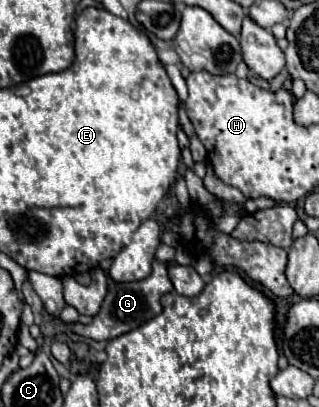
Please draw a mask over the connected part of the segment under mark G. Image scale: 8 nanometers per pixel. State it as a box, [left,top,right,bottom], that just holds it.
[65,261,173,341]

